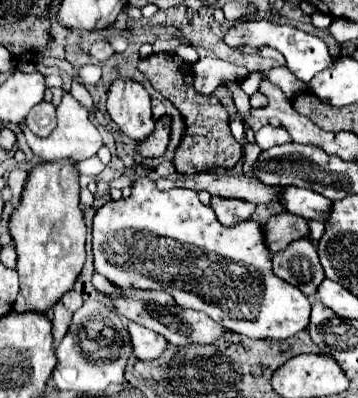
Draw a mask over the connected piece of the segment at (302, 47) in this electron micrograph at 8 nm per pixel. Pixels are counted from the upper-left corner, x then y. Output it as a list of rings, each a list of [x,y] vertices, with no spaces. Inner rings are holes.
[[[261,18],[261,20],[247,20],[247,22],[239,22],[239,24],[231,26],[231,28],[225,32],[223,40],[225,40],[225,44],[227,44],[229,48],[249,48],[251,52],[257,52],[257,50],[263,48],[263,46],[269,46],[269,48],[279,50],[279,52],[285,56],[285,60],[287,60],[287,68],[289,68],[303,84],[309,84],[311,78],[313,78],[317,72],[321,72],[323,68],[331,66],[331,56],[329,56],[327,46],[325,46],[325,42],[323,42],[321,38],[311,36],[311,34],[307,34],[307,32],[301,32],[301,30],[297,30],[297,28],[293,28],[293,26],[275,24],[275,22],[265,20],[265,18]]]

